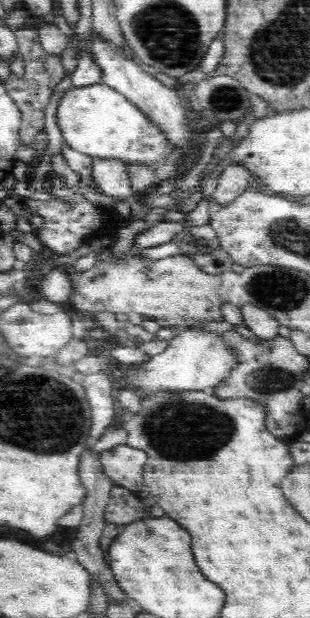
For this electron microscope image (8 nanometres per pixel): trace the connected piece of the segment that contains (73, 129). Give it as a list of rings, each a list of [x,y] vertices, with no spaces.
[[[102,81],[85,84],[85,86],[73,86],[65,92],[57,106],[57,125],[68,147],[90,157],[120,158],[129,163],[151,162],[156,164],[157,168],[162,164],[163,158],[172,152],[166,146],[160,131],[151,125],[151,122],[127,100],[127,97]]]

